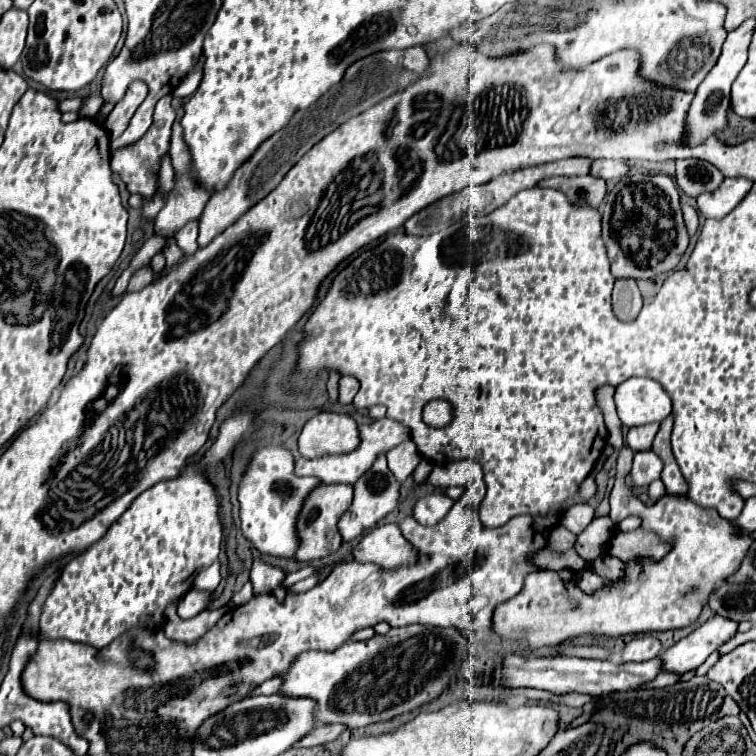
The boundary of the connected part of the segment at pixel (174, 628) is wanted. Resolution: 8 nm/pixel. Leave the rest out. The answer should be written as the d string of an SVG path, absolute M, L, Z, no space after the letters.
M172 603L166 611L166 625L164 625L164 633L168 635L168 639L174 639L178 643L186 643L192 645L196 641L200 641L200 637L210 631L220 617L224 615L224 609L206 609L202 613L198 613L196 617L184 621L176 615L176 603Z

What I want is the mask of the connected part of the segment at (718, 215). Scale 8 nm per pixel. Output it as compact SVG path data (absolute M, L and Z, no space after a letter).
M724 179L722 187L718 187L712 193L702 193L698 201L698 209L706 219L724 219L724 215L730 213L740 201L742 195L748 193L752 187L752 181L748 179Z

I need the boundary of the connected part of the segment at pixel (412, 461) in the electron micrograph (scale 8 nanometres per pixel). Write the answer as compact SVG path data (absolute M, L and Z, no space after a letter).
M412 439L400 443L398 447L390 449L386 453L388 457L388 467L392 469L392 473L398 477L398 481L406 481L406 477L416 469L416 465L420 463L420 453L416 451L416 445L412 443Z

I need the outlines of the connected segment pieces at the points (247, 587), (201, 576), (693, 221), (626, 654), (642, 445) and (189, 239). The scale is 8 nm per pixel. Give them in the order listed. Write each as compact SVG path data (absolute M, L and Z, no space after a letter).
M246 581L246 583L244 583L244 587L242 587L242 589L233 595L231 602L234 604L232 604L232 606L239 607L244 605L245 603L248 603L252 597L254 597L254 591L252 591L252 583L250 583L250 581Z
M216 561L208 567L208 569L204 569L204 571L198 573L198 577L194 579L194 587L196 587L198 591L208 591L208 593L212 593L212 591L218 587L220 581L220 563Z
M682 205L682 213L684 213L684 223L686 223L686 229L688 229L688 235L692 237L696 231L698 231L698 211L690 205Z
M646 633L646 635L640 635L640 637L634 637L630 643L626 643L624 651L622 651L622 661L648 661L656 655L660 655L662 651L662 645L660 641Z
M658 423L644 425L644 427L632 427L626 435L626 443L632 451L646 451L650 449L656 431L658 431Z
M198 221L186 223L186 227L178 231L176 243L178 243L178 247L184 251L184 255L194 255L194 253L196 253L196 249L198 249L196 237L198 237Z

